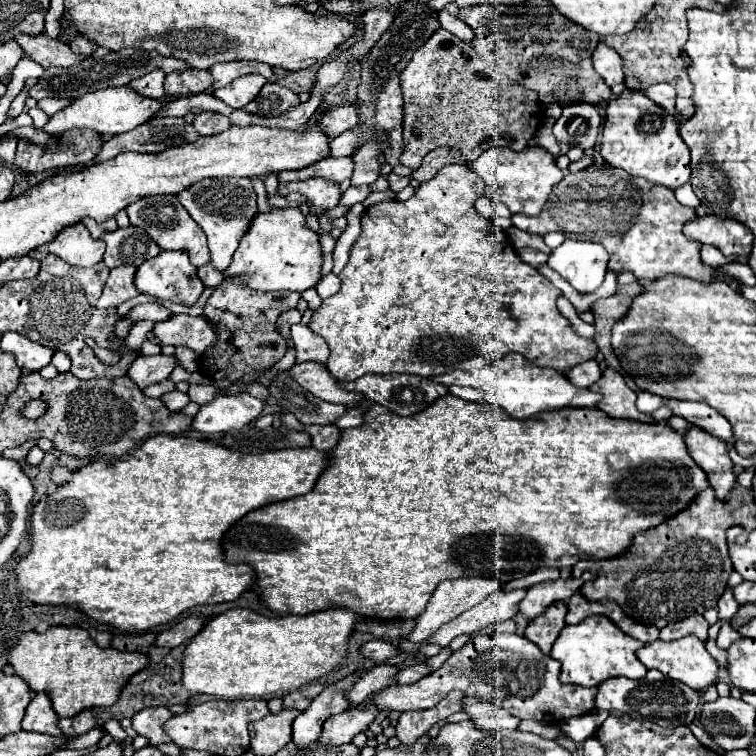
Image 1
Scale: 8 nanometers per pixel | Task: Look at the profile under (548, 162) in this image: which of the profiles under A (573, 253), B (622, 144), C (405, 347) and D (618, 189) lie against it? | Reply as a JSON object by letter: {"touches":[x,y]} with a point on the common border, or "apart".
{"A":"apart","B":"apart","C":{"touches":[480,178]},"D":{"touches":[544,203]}}

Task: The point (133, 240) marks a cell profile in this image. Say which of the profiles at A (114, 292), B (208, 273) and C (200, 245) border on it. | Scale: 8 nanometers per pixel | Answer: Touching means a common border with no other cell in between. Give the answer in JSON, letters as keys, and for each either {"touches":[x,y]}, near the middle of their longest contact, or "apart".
{"A":{"touches":[124,265]},"B":"apart","C":{"touches":[148,234]}}

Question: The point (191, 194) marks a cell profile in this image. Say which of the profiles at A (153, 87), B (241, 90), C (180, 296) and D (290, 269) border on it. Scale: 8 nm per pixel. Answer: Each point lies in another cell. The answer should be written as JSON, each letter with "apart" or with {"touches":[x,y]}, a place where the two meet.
{"A":"apart","B":"apart","C":"apart","D":{"touches":[240,240]}}

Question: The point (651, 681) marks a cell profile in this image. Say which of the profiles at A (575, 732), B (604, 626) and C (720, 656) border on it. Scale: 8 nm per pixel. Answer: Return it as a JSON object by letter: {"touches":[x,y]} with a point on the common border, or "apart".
{"A":{"touches":[602,709]},"B":{"touches":[623,676]},"C":"apart"}

